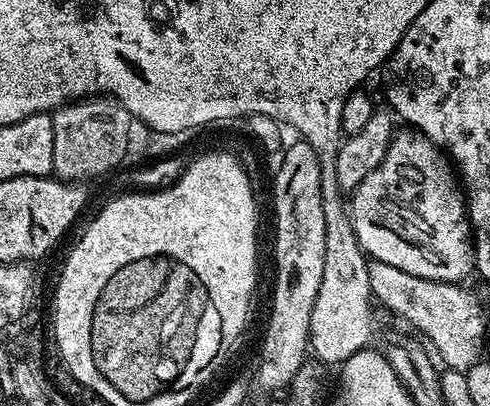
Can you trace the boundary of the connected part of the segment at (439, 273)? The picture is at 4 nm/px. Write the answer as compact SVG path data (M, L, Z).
M401 127L394 132L383 163L353 190L351 216L357 241L374 261L391 264L419 279L435 281L461 283L469 272L474 272L473 226L469 224L469 206L462 182L443 150L412 127Z

